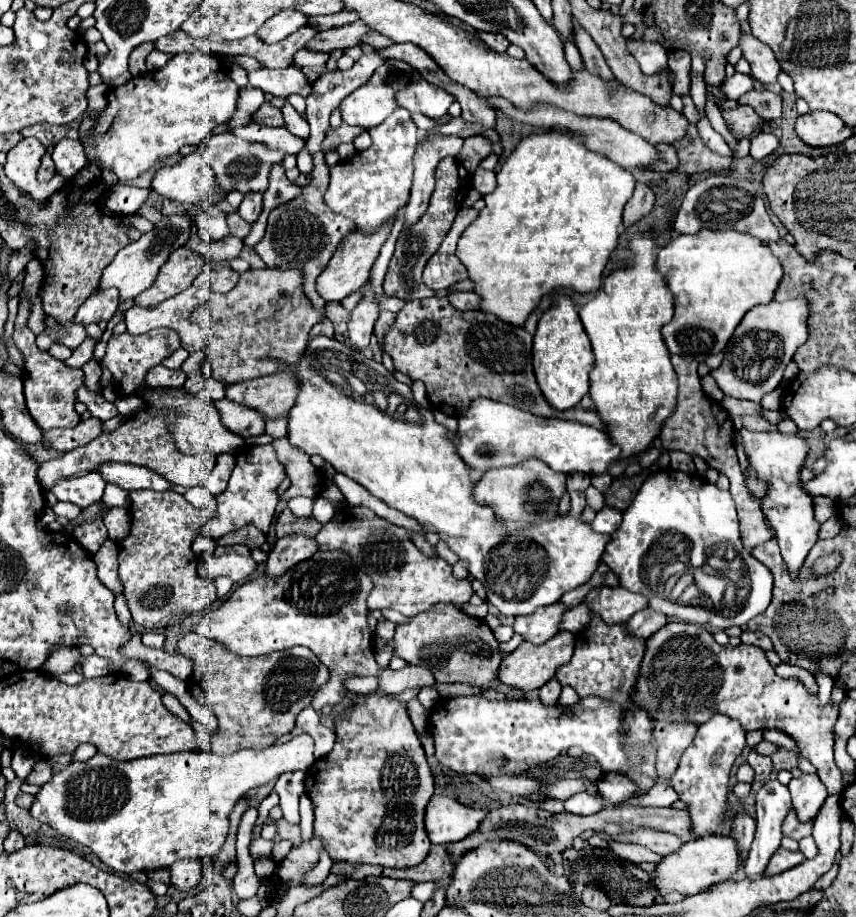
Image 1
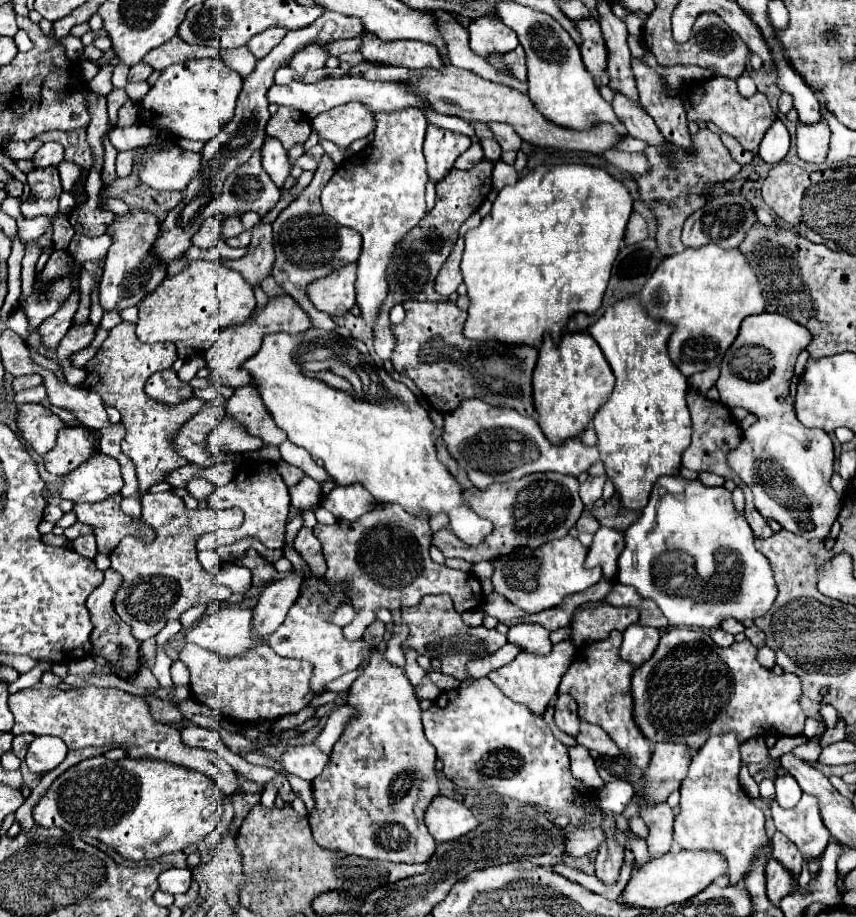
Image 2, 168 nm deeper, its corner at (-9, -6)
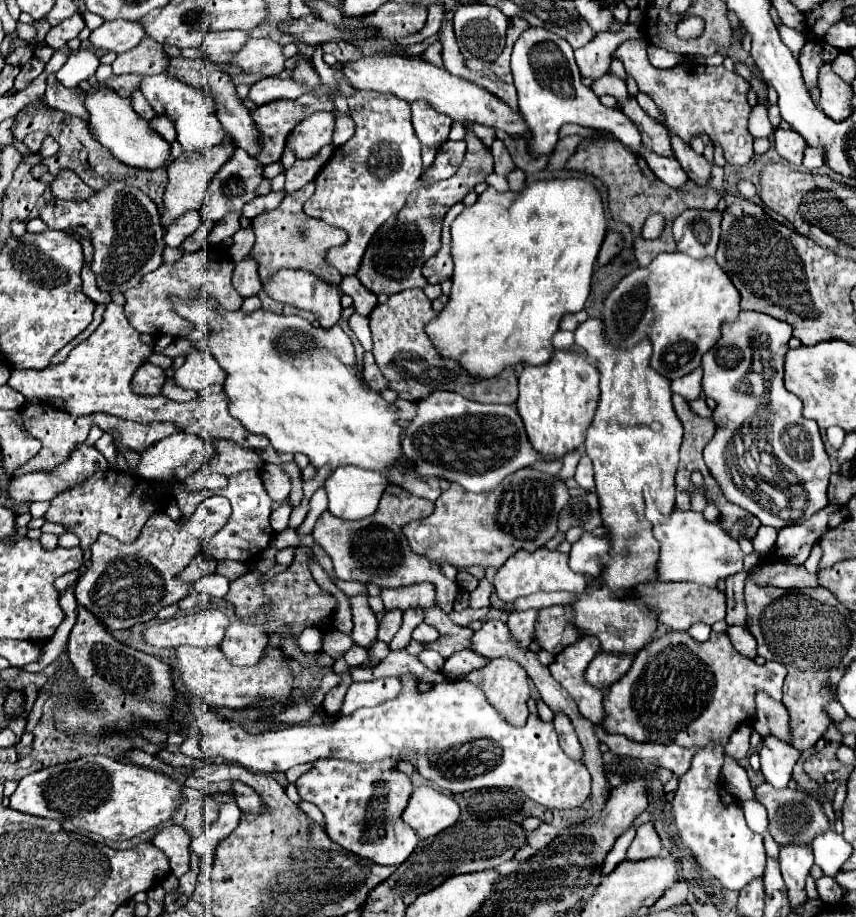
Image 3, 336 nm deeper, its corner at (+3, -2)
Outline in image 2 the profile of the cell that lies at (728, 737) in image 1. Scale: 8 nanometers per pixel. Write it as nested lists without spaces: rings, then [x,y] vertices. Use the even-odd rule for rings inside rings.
[[[724,733],[710,737],[692,757],[690,771],[680,787],[680,813],[674,819],[674,839],[682,849],[712,849],[726,857],[730,885],[736,885],[750,871],[750,863],[762,845],[770,845],[764,833],[764,813],[740,789],[740,741],[736,735]]]

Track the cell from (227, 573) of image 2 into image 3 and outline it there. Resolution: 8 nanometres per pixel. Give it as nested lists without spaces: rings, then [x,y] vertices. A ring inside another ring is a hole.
[[[214,573],[214,575],[206,575],[200,581],[194,583],[194,591],[196,593],[206,593],[210,597],[224,597],[228,593],[228,579]]]

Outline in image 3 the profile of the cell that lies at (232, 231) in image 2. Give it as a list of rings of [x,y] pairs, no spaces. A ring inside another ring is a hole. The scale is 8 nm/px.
[[[204,221],[204,223],[196,229],[196,233],[190,235],[190,237],[180,245],[180,249],[184,249],[184,251],[200,251],[200,249],[206,245],[206,241],[208,241],[208,231],[210,231],[212,227],[214,227],[212,221]]]

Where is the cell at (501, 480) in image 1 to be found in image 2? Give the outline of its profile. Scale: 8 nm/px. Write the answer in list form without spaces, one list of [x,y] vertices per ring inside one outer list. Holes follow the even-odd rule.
[[[532,473],[520,479],[492,483],[484,491],[468,487],[464,497],[468,499],[472,511],[494,523],[494,531],[486,537],[480,547],[470,547],[458,537],[454,537],[446,527],[432,535],[432,545],[436,545],[444,557],[460,557],[464,561],[488,561],[500,555],[508,555],[516,547],[540,547],[546,541],[564,537],[568,529],[578,521],[584,505],[578,497],[578,479],[560,473]]]

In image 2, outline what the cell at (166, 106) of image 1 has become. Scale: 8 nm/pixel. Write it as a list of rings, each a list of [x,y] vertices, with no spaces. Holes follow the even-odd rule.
[[[192,59],[166,67],[156,85],[140,101],[140,123],[168,131],[178,139],[194,139],[208,143],[216,139],[222,125],[226,125],[240,95],[242,77],[224,65],[222,59]]]

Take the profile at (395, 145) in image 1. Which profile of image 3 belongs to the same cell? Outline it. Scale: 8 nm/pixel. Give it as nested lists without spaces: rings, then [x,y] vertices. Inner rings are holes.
[[[358,91],[348,99],[348,109],[356,123],[356,133],[344,145],[336,147],[332,159],[314,179],[314,195],[304,203],[304,211],[310,217],[348,233],[348,241],[332,247],[324,259],[344,277],[356,275],[372,235],[390,215],[404,207],[414,183],[422,175],[420,141],[412,131],[408,101],[392,93]]]

